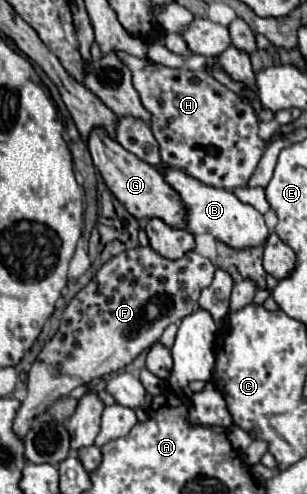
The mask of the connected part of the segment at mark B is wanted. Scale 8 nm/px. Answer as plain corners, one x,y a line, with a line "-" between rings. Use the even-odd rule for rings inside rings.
168,168
164,172
164,178
180,192
184,204
188,206
188,232
192,232
194,236
208,232
232,248
258,246
268,238
268,228
264,224
262,214
256,212
250,204
240,202
232,192
228,192
224,188
206,186
200,180
188,176
176,168

